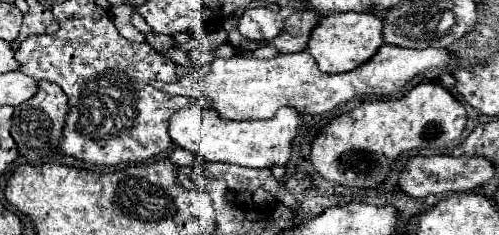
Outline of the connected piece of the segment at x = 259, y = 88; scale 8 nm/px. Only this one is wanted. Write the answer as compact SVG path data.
M381 46L377 50L375 56L371 56L371 60L367 60L365 64L361 64L359 68L347 72L347 74L323 74L319 72L319 68L315 68L315 60L311 58L311 54L307 50L299 52L299 54L277 54L275 58L269 60L255 60L249 56L239 56L235 54L233 58L215 58L211 62L211 70L205 74L201 72L199 64L187 64L189 72L185 76L181 76L177 82L155 82L151 80L151 84L159 90L163 90L165 94L169 94L169 100L177 100L181 104L173 104L173 108L180 110L185 106L203 106L209 110L215 110L221 118L225 120L263 120L263 118L271 118L275 116L275 112L281 106L287 108L295 108L301 114L325 114L329 110L333 110L337 104L343 104L347 100L351 100L353 96L359 94L377 94L377 96L393 96L397 94L415 74L429 70L429 68L443 68L451 64L451 56L447 54L447 50L441 48L425 48L425 50L409 50L409 48L389 48L389 46Z

